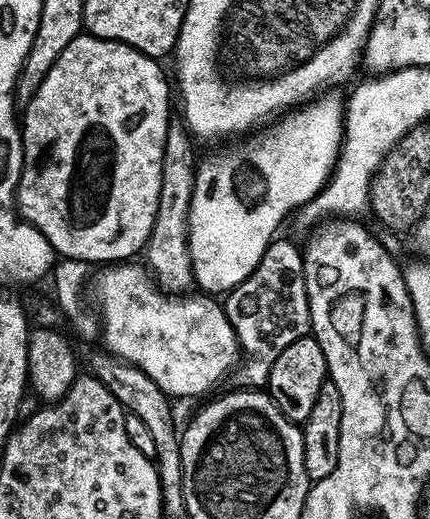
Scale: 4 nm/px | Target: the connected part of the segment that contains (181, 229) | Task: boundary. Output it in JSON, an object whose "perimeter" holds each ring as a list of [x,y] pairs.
{"perimeter":[[[172,116],[166,133],[158,213],[154,219],[153,233],[150,234],[150,241],[145,248],[146,266],[154,275],[160,290],[171,295],[186,294],[195,283],[191,250],[188,247],[188,219],[197,170],[193,145],[195,145],[193,137],[185,127],[182,116]]]}

